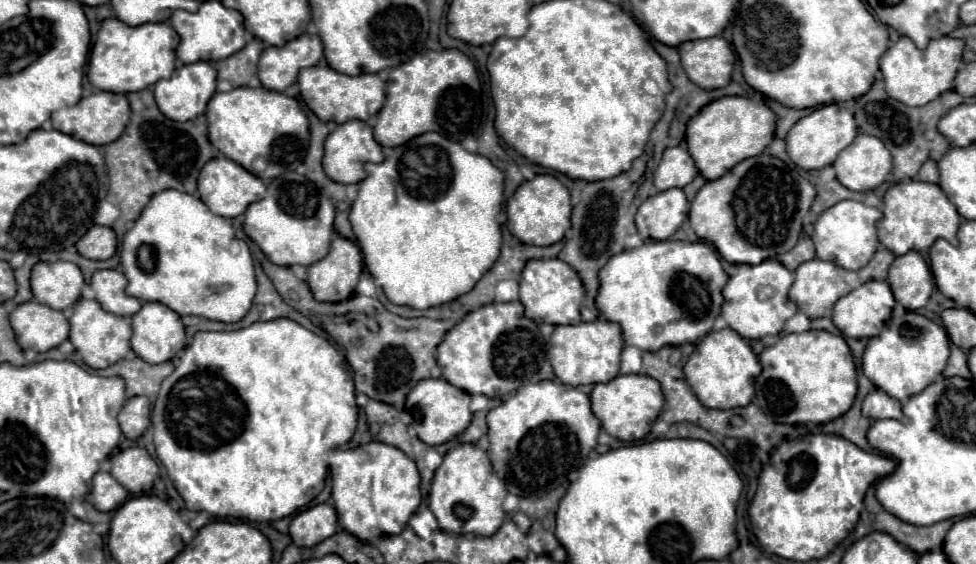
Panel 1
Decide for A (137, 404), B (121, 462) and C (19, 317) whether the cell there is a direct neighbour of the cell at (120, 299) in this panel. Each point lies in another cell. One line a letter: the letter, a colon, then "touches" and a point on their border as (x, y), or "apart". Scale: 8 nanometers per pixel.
A: apart
B: apart
C: apart

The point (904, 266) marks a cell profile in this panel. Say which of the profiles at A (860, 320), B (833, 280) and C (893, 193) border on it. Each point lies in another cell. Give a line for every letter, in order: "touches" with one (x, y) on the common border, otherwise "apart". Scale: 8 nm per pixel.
A: touches (891, 293)
B: apart
C: touches (909, 251)

